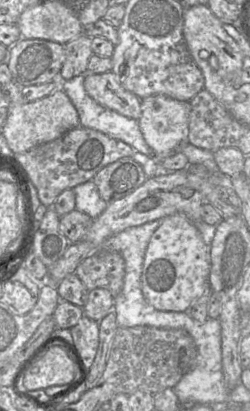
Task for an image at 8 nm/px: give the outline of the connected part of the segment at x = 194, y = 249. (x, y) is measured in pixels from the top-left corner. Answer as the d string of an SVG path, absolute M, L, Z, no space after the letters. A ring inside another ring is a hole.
M181 212L166 216L152 234L145 253L141 275L144 298L157 310L185 312L209 285L210 268L210 246L204 242L196 225Z

